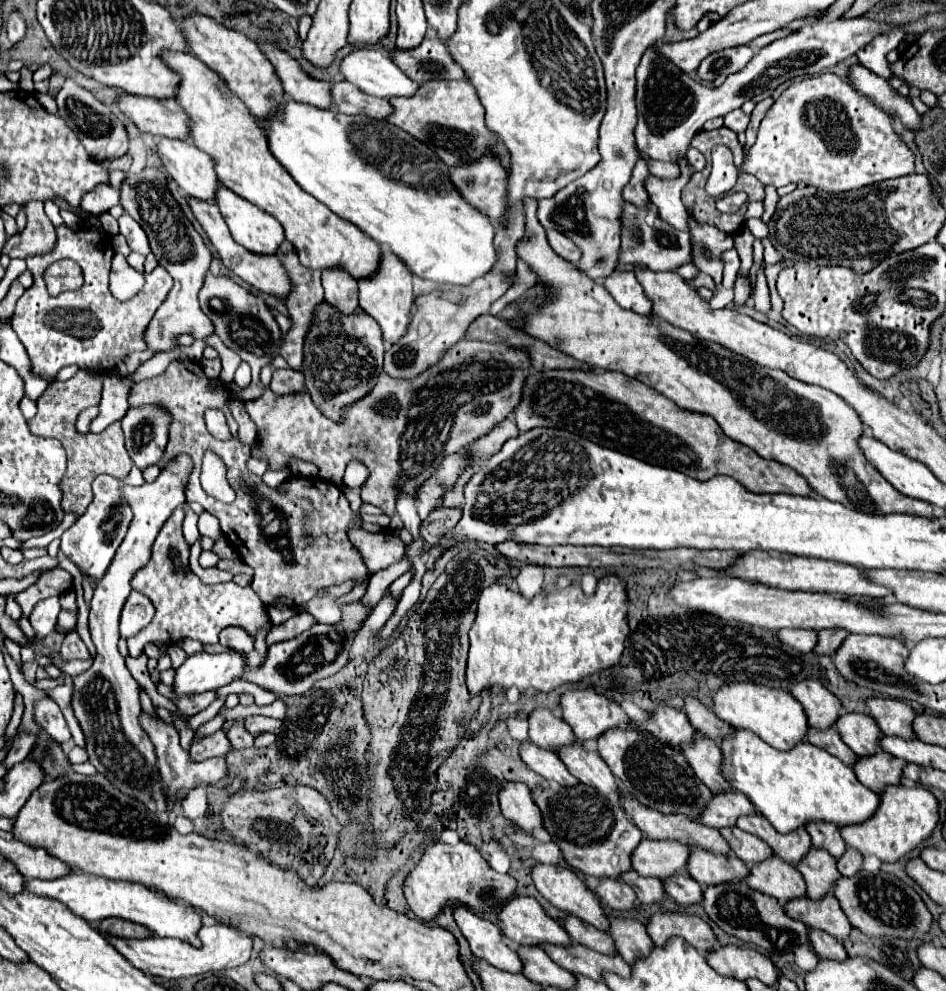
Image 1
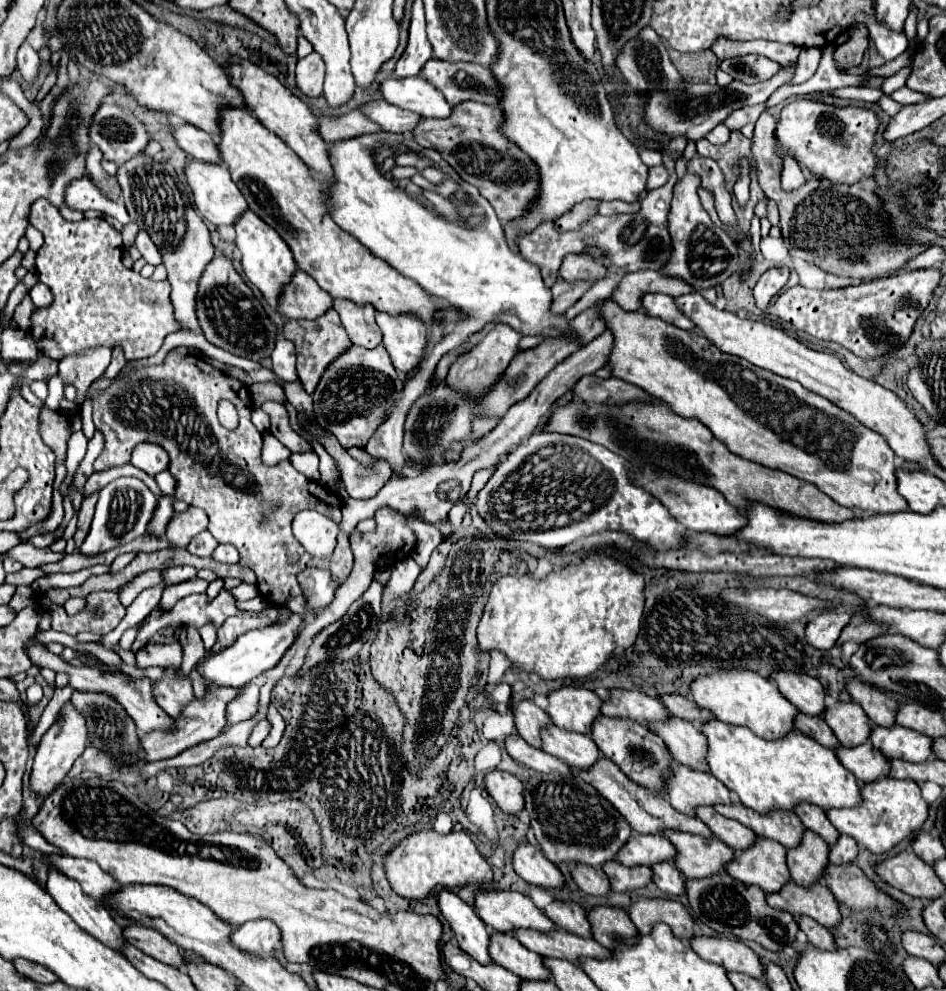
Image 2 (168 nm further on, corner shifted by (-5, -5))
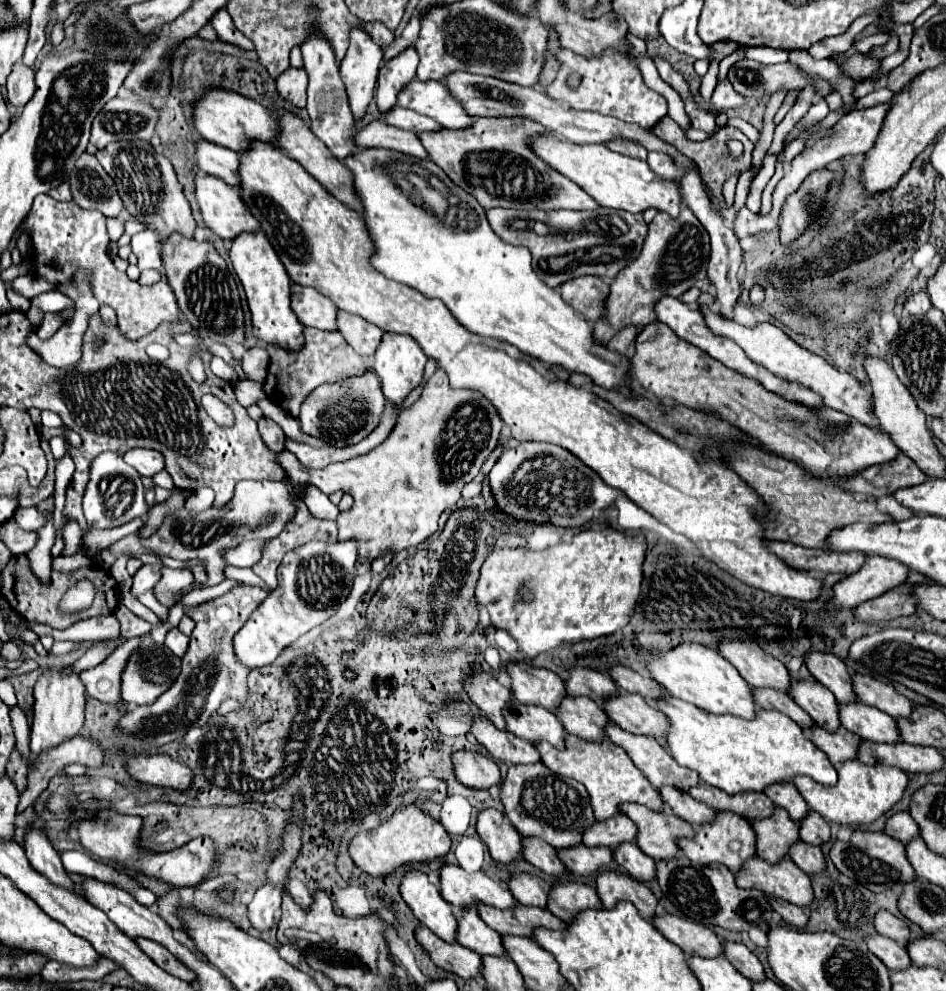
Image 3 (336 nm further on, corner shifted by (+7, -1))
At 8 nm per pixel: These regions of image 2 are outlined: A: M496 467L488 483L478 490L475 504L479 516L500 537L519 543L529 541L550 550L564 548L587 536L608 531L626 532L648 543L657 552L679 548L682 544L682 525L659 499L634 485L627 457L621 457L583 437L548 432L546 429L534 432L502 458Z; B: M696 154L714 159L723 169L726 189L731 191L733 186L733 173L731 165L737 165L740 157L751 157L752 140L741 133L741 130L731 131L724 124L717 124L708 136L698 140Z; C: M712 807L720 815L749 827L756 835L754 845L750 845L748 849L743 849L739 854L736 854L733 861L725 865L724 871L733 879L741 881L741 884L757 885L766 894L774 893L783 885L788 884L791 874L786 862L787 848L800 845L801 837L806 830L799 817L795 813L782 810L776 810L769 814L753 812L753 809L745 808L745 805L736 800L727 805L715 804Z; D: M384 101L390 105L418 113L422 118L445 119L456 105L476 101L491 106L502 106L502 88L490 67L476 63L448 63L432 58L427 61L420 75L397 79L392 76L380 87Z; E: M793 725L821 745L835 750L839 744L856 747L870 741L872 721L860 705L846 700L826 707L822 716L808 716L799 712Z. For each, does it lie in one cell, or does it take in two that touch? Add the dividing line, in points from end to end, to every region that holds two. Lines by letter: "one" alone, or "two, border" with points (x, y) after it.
A: one
B: two, border (731, 131), (728, 139), (720, 145), (713, 144), (706, 138), (704, 139)
C: two, border (756, 836), (766, 836), (780, 842), (786, 848)
D: two, border (419, 76), (423, 76), (428, 80), (454, 107)
E: two, border (822, 715), (824, 722), (840, 743)

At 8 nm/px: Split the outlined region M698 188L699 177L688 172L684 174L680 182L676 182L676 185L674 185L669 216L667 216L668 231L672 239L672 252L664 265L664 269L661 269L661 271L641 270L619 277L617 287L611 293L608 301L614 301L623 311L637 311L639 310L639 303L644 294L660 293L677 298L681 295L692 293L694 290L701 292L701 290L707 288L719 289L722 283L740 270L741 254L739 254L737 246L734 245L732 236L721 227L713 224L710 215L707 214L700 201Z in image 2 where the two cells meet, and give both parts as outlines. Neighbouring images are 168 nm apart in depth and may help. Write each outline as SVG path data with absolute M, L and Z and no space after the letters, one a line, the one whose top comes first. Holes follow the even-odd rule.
M688 172L674 185L669 216L667 216L672 252L664 269L661 269L661 274L681 279L695 291L701 292L707 288L719 289L722 283L738 272L741 266L741 254L734 245L732 236L713 224L700 201L698 188L699 177Z
M641 270L619 277L617 287L608 301L614 301L623 311L639 310L644 294L660 293L677 298L694 291L693 287L681 279L663 276L661 271Z

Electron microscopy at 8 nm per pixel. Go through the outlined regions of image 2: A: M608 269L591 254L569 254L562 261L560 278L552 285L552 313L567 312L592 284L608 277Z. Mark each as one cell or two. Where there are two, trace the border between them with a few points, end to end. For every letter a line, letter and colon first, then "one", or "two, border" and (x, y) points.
A: two, border (560, 278), (569, 282), (588, 281), (591, 284)

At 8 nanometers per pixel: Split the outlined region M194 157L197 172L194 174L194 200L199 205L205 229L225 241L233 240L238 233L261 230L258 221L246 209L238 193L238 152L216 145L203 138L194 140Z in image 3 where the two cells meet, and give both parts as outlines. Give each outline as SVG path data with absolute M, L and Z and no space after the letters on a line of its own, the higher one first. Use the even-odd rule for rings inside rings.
M203 138L194 140L193 146L199 173L220 177L225 183L238 186L238 152Z
M199 172L194 174L194 200L199 205L205 229L208 230L209 227L211 229L209 233L215 234L222 240L228 242L237 237L238 233L261 230L260 224L253 218L253 215L246 209L245 203L241 200L238 188L225 183L220 177Z

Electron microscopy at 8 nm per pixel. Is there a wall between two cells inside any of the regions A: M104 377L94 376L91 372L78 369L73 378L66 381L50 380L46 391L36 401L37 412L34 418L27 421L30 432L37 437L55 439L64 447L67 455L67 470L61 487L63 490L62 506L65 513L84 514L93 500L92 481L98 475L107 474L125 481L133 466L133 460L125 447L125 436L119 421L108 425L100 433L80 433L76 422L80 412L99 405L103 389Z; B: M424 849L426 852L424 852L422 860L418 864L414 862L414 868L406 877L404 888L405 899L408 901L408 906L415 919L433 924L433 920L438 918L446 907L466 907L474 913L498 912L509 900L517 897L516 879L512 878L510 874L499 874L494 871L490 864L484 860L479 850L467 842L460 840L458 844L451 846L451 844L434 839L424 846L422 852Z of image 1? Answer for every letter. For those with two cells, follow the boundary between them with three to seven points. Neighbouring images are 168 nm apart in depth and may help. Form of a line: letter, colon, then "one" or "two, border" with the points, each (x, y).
A: one
B: one

